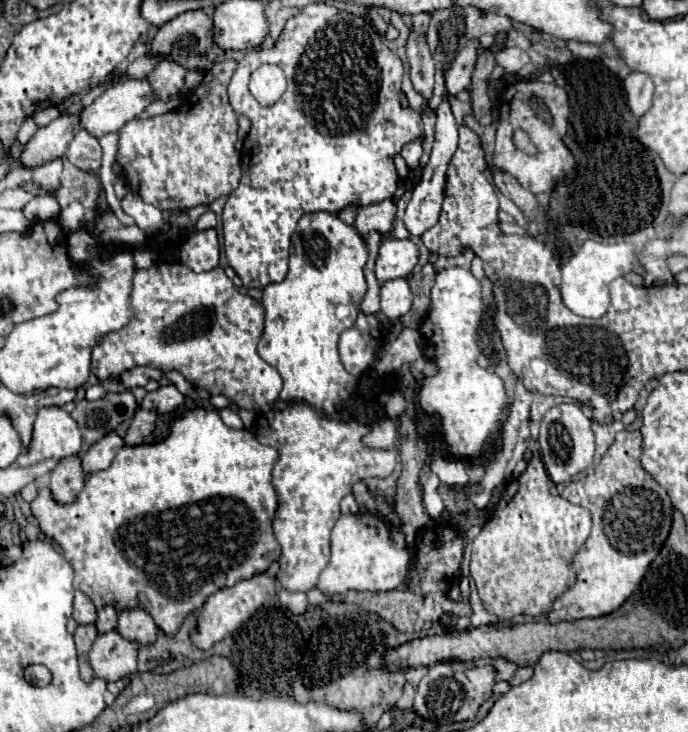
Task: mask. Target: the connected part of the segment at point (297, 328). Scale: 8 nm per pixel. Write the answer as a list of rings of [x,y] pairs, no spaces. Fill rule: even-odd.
[[[306,213],[298,221],[292,233],[288,275],[284,281],[264,287],[262,297],[266,325],[258,355],[282,375],[282,401],[306,401],[332,415],[338,403],[354,395],[356,377],[340,363],[338,337],[356,323],[358,307],[368,291],[364,277],[368,255],[366,235],[340,221],[334,213]]]

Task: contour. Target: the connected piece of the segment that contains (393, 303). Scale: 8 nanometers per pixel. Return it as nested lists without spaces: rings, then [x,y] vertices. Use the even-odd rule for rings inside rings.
[[[392,279],[380,287],[380,309],[388,319],[400,319],[412,307],[412,291],[406,279]]]

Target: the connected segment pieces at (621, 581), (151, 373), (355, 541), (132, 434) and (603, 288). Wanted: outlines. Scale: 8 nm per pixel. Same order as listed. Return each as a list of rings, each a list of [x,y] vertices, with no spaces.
[[[620,431],[614,439],[614,443],[608,447],[608,451],[602,455],[600,463],[594,467],[592,475],[586,475],[578,481],[572,481],[564,487],[562,497],[568,499],[574,505],[582,505],[592,515],[592,533],[588,537],[588,545],[584,543],[580,551],[574,557],[574,567],[578,571],[576,585],[568,589],[562,599],[554,601],[552,613],[548,613],[550,623],[560,621],[576,621],[586,617],[602,617],[616,609],[620,609],[626,599],[636,591],[644,575],[648,573],[648,567],[652,559],[660,553],[660,547],[668,539],[668,531],[672,529],[672,501],[664,487],[660,487],[640,465],[640,447],[642,447],[642,435],[640,431]]]
[[[134,367],[126,373],[122,373],[120,383],[128,389],[134,389],[134,387],[144,387],[150,379],[156,379],[156,381],[164,379],[164,371],[154,369],[154,367]]]
[[[370,513],[342,515],[332,529],[332,555],[330,563],[318,577],[322,593],[344,591],[390,591],[406,581],[410,565],[410,551],[396,549],[390,543],[390,531],[384,521]]]
[[[138,409],[132,423],[130,423],[130,429],[124,437],[124,443],[130,445],[130,447],[136,447],[136,445],[142,445],[144,439],[152,433],[154,429],[154,423],[156,423],[156,413],[154,411],[146,411],[146,409]]]
[[[584,241],[582,247],[570,257],[568,263],[562,265],[562,301],[564,305],[580,315],[590,319],[600,319],[610,303],[608,285],[612,279],[630,273],[634,267],[634,247],[632,245],[604,245],[598,241]]]

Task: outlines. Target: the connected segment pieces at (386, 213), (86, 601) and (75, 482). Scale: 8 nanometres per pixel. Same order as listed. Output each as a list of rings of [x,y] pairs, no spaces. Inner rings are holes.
[[[384,199],[376,205],[366,205],[362,209],[362,221],[368,221],[368,233],[378,231],[382,239],[388,239],[394,229],[396,219],[396,203],[394,199]]]
[[[80,589],[76,591],[76,597],[74,597],[74,615],[72,617],[80,625],[96,621],[96,607],[94,607],[92,599],[88,595],[84,595]]]
[[[80,457],[62,459],[56,469],[50,473],[50,491],[60,505],[76,501],[76,495],[82,491],[86,473],[80,467]]]

